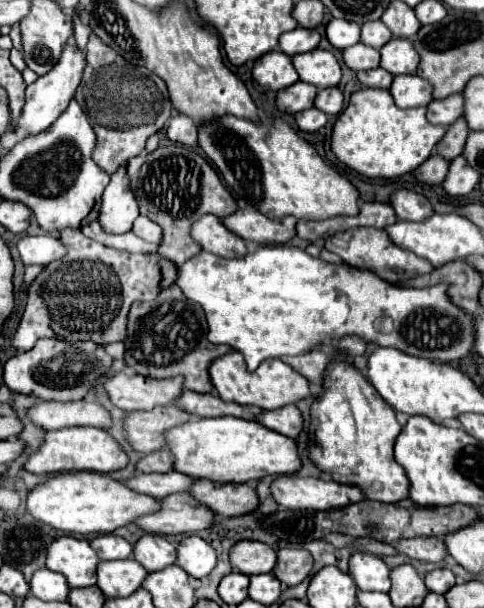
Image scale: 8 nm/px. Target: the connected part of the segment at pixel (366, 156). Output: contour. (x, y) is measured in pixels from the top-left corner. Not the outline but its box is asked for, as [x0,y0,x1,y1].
[331,89,445,179]

